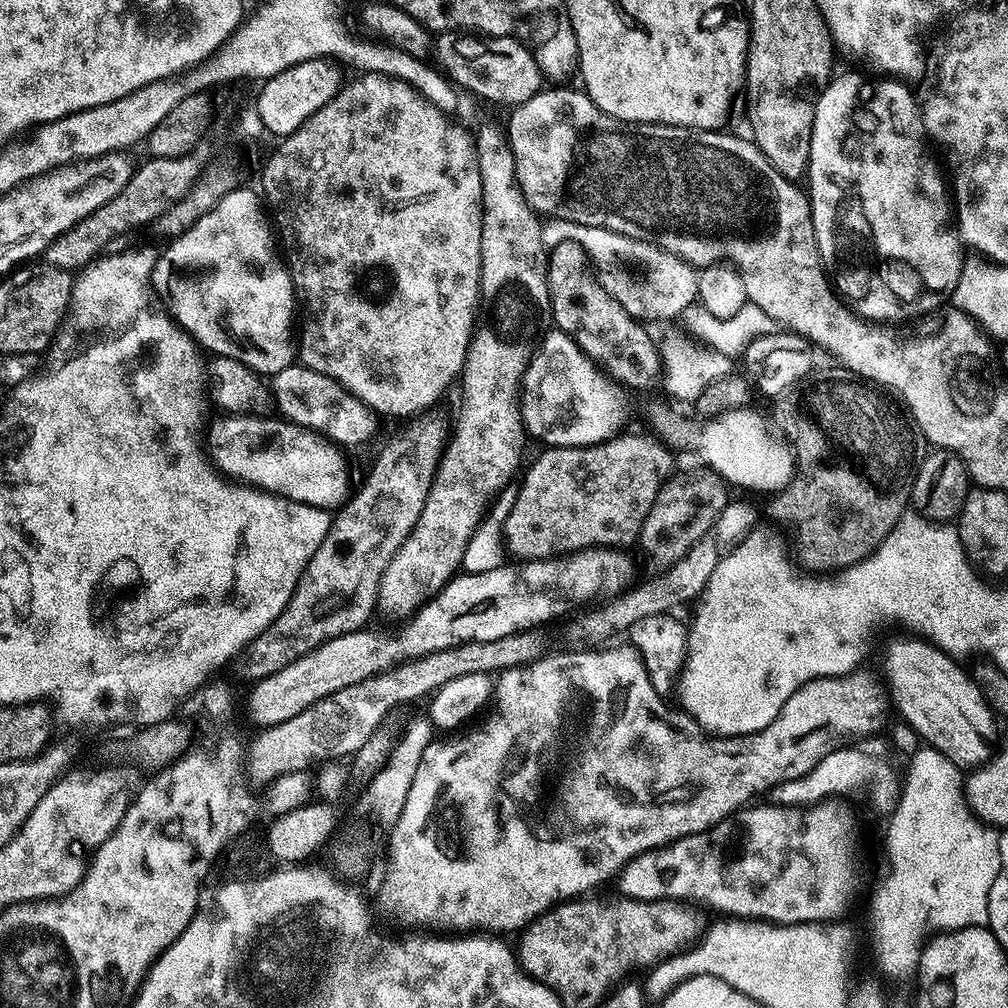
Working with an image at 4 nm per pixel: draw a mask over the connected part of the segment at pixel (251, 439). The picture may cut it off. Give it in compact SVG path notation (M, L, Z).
M233 414L224 418L217 424L210 444L216 454L215 463L229 477L315 508L339 510L348 503L348 460L343 447L322 433L285 418Z

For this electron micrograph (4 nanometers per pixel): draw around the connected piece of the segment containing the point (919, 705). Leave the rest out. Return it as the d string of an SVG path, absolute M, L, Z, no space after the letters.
M908 638L912 640L896 640L888 648L888 657L884 660L884 672L888 675L886 688L890 693L891 703L900 711L899 719L909 724L920 736L927 747L937 748L950 762L954 762L961 770L975 770L985 765L993 755L992 739L997 739L997 717L984 699L981 685L975 684L960 668L952 668L944 680L944 663L946 657L939 648L932 647L923 638Z

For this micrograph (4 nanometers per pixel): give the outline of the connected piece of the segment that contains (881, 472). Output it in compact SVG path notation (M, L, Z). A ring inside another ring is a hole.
M809 379L780 412L782 432L795 453L797 472L784 491L771 497L772 505L768 512L774 519L796 528L796 540L800 543L796 552L800 555L799 563L805 569L816 574L832 574L872 555L894 530L900 515L909 511L908 499L912 496L912 483L916 480L918 436L909 417L905 413L904 417L883 396L883 391L851 379L816 379Z

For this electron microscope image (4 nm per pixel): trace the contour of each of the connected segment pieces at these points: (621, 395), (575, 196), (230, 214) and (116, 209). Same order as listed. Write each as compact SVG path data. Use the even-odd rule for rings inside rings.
M559 330L549 331L548 335L540 341L538 351L531 357L528 369L525 372L525 378L522 382L521 411L524 413L524 425L526 427L527 435L531 437L531 439L533 436L534 439L541 440L541 445L551 446L553 448L587 448L619 437L622 432L620 427L628 420L628 396L624 392L627 392L625 385L609 376L596 361L590 359L590 357L580 349L566 333Z
M568 86L548 87L536 92L534 98L530 98L524 104L515 105L511 111L513 114L510 120L510 130L508 129L508 140L516 159L516 177L520 182L520 193L524 195L528 205L537 214L543 214L548 218L568 219L570 222L581 224L584 227L605 228L620 235L628 235L632 239L652 243L657 249L676 255L678 259L684 260L697 270L708 268L712 264L727 262L739 272L742 282L746 282L746 294L751 307L761 308L770 319L780 323L777 325L783 326L789 332L795 332L797 336L803 336L809 344L817 349L825 348L834 359L841 360L853 372L853 374L851 373L853 377L863 378L873 385L892 390L896 385L896 376L916 376L916 372L908 372L908 368L904 368L904 364L900 364L900 354L906 348L899 338L888 329L891 327L880 322L869 322L859 312L849 307L838 295L833 281L824 267L824 262L820 258L820 250L814 234L814 222L812 221L812 204L808 201L807 191L797 181L788 180L783 176L772 165L770 158L751 139L745 138L743 140L740 136L727 136L727 131L724 130L671 128L668 124L627 124L624 120L606 114L589 98L587 92L579 87L576 87L577 89L564 88Z
M239 186L233 189L232 192L226 193L212 209L205 213L204 216L198 218L188 230L181 234L181 236L175 237L169 244L172 245L164 253L161 251L157 255L156 265L152 271L152 284L161 297L167 298L169 295L172 298L175 319L185 320L184 324L188 324L187 331L191 333L193 339L196 340L201 349L207 350L209 353L212 351L212 356L216 358L236 359L238 362L242 362L254 371L259 372L265 378L272 378L276 373L286 370L287 367L297 363L298 344L294 339L294 332L292 336L292 323L295 320L297 323L298 320L296 287L292 284L292 273L289 272L287 263L285 263L281 253L278 251L278 240L274 235L274 228L270 223L270 216L266 211L265 201L262 199L259 191L251 192L245 186Z
M152 156L141 168L139 165L133 171L130 182L126 182L126 186L122 186L120 193L110 198L106 206L98 206L94 214L82 218L72 228L54 238L54 242L42 254L43 263L65 270L83 270L107 249L104 247L115 236L159 220L172 204L187 195L206 167L206 160L200 156L174 156Z

